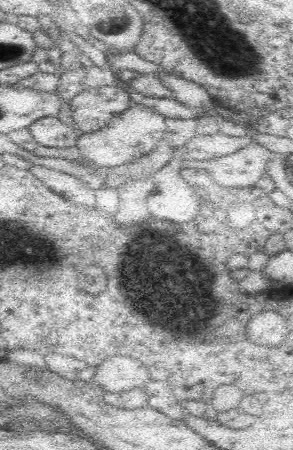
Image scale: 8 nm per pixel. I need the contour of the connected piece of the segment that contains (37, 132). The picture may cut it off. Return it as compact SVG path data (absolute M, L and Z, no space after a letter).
M46 116L29 126L34 140L47 147L76 147L80 131L76 127L64 124L56 116Z

